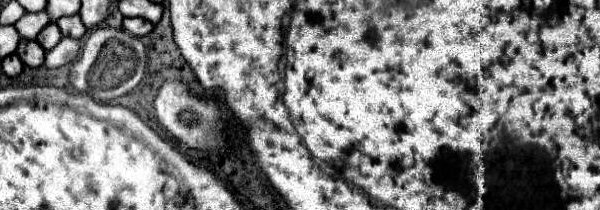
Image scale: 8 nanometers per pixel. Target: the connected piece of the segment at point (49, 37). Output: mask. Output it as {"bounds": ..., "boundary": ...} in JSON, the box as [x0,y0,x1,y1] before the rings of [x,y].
{"bounds":[36,23,62,51],"boundary":[[[48,23],[48,25],[38,33],[38,37],[36,37],[36,41],[38,41],[46,51],[50,51],[52,47],[56,47],[60,39],[62,39],[62,33],[60,33],[60,29],[58,29],[56,23]]]}

